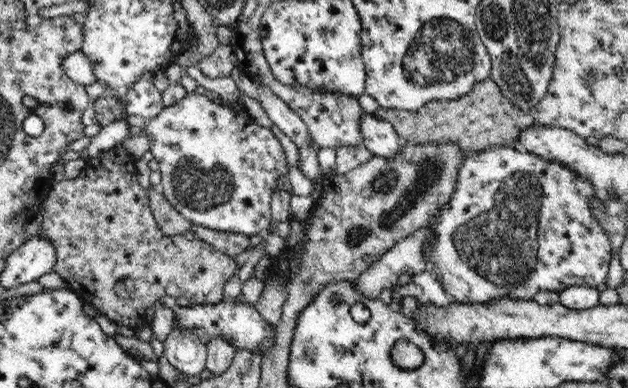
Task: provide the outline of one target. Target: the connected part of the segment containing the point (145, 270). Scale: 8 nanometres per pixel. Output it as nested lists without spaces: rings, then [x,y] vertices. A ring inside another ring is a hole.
[[[120,141],[110,150],[87,159],[76,178],[52,181],[43,199],[40,231],[55,246],[53,270],[60,274],[70,290],[84,303],[96,306],[99,314],[105,314],[114,323],[134,331],[146,325],[148,308],[166,294],[176,299],[184,296],[198,304],[222,301],[224,284],[239,270],[235,256],[220,252],[213,244],[198,238],[192,230],[171,237],[164,235],[153,217],[147,190],[136,179],[137,161]]]

